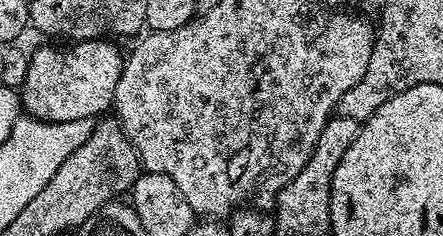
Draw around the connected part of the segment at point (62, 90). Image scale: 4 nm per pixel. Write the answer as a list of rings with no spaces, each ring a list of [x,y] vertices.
[[[112,40],[79,41],[66,44],[66,49],[60,49],[57,43],[45,43],[49,45],[32,50],[27,79],[19,90],[22,110],[40,121],[55,123],[71,119],[97,119],[108,114],[123,64],[123,53],[109,41]]]

